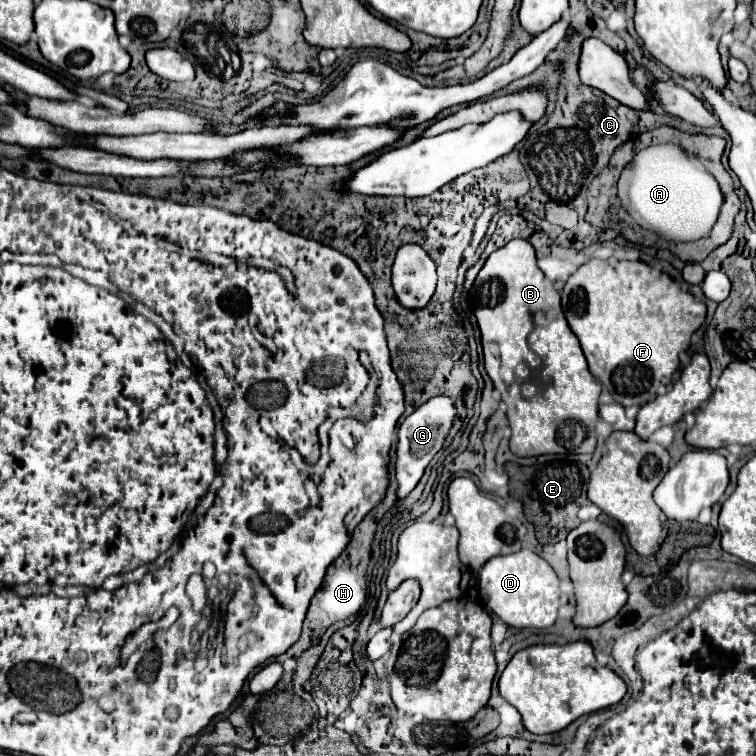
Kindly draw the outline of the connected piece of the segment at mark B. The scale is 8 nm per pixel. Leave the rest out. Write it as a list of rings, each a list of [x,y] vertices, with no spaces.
[[[511,240],[503,248],[495,250],[481,268],[475,280],[475,290],[479,290],[479,298],[483,304],[475,308],[475,316],[481,328],[485,370],[491,376],[495,388],[501,392],[503,402],[507,404],[507,418],[513,430],[511,436],[513,454],[543,456],[543,454],[595,452],[597,446],[595,422],[599,418],[601,382],[589,372],[581,344],[561,312],[561,296],[553,288],[553,282],[537,266],[533,246],[527,240]]]

